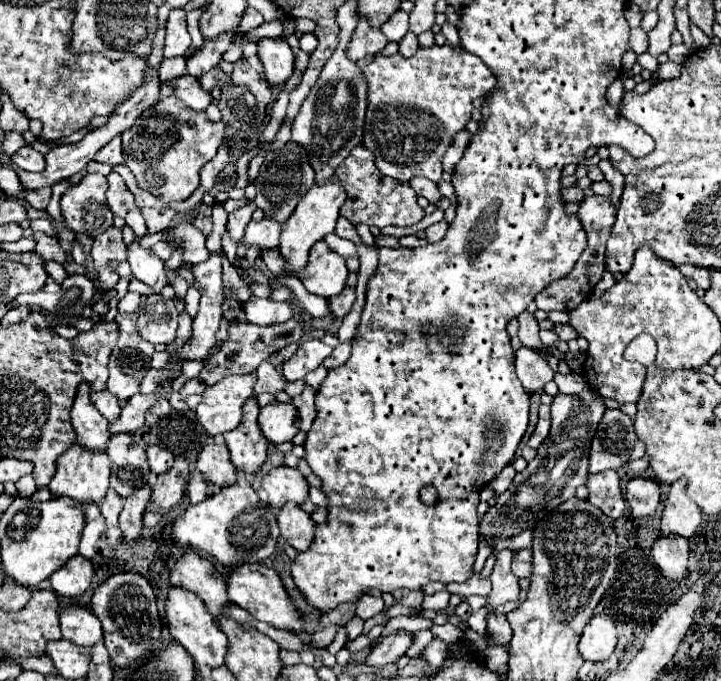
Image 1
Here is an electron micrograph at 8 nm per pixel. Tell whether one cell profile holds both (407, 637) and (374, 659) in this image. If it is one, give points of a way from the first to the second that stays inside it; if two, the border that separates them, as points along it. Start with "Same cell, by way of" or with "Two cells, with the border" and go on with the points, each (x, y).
Same cell, by way of (390, 654)

